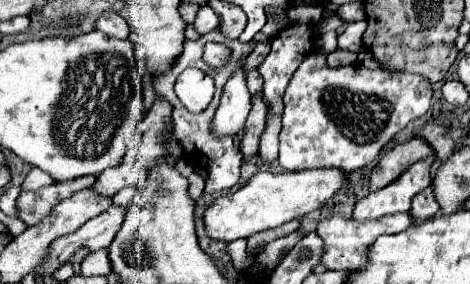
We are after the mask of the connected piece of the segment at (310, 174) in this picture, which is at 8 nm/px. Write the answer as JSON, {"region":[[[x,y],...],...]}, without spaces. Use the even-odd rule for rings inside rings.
{"region":[[[309,169],[309,171],[281,171],[257,173],[235,193],[219,195],[205,211],[205,231],[213,241],[235,241],[251,237],[265,229],[275,229],[287,221],[299,219],[323,207],[345,185],[345,173],[339,169]]]}

